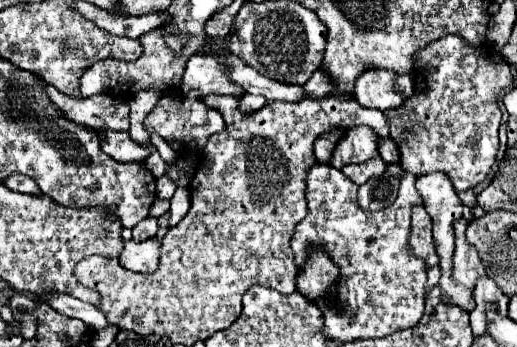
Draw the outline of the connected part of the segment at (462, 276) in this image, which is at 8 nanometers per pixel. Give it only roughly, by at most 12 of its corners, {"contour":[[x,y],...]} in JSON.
{"contour":[[464,218],[454,222],[452,280],[474,290],[486,276],[478,252],[466,242]]}

